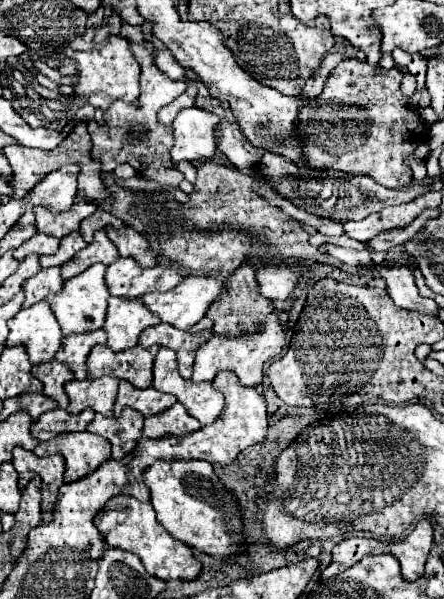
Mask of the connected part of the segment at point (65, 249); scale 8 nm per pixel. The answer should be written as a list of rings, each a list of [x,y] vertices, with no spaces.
[[[73,232],[73,234],[67,234],[61,244],[59,244],[59,250],[51,256],[41,256],[39,258],[39,264],[43,268],[49,268],[49,266],[61,266],[65,264],[69,258],[73,258],[79,250],[83,250],[87,246],[87,242],[81,238],[79,232]]]

